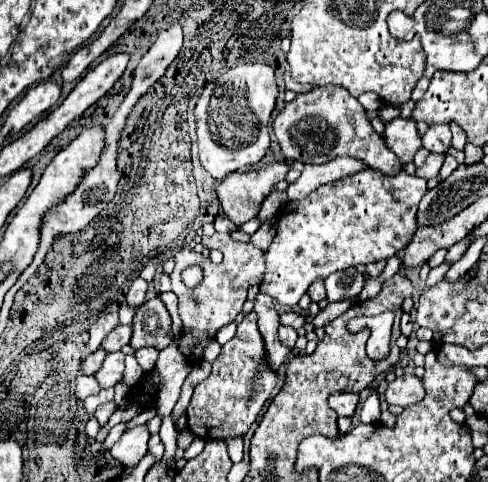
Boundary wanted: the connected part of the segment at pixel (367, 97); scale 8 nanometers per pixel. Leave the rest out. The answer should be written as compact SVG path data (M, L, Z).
M366 92L360 95L358 101L366 111L377 111L382 106L382 100L374 92Z

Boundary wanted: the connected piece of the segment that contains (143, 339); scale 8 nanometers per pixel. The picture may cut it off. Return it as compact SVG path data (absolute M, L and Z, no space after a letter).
M152 298L136 308L132 322L130 346L134 350L142 346L164 348L172 340L172 318L160 298Z

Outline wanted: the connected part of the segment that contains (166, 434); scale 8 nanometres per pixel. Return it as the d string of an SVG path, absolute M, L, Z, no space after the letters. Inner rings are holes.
M164 418L162 420L162 428L160 428L160 438L164 442L165 452L162 457L162 461L166 461L169 458L172 458L178 450L176 446L176 430L174 430L174 422L172 418Z

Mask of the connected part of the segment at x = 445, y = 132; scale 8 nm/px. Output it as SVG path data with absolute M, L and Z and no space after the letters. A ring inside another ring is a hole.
M448 124L430 126L422 136L422 146L430 152L446 152L450 148L450 128Z

